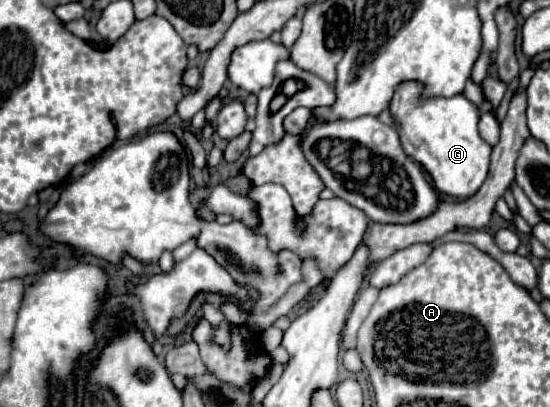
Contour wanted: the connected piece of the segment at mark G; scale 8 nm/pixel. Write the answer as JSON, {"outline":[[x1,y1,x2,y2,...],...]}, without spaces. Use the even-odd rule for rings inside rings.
{"outline":[[407,80,399,84,389,102,389,112,405,154,429,172,433,186,439,192,453,198,473,196,487,178,491,146,481,140,477,122,483,112,491,110,492,105,488,100,477,106,469,102,463,94,451,98,429,98,423,94,423,84,417,80]]}

